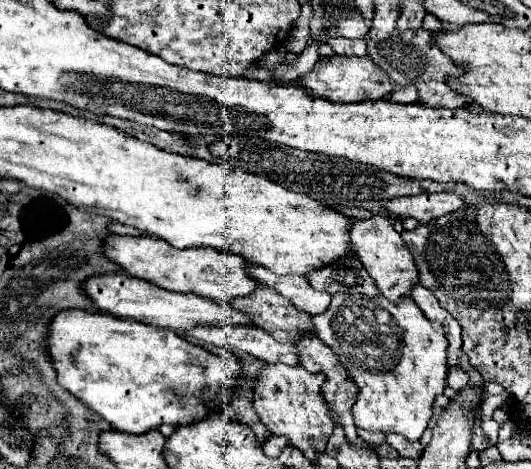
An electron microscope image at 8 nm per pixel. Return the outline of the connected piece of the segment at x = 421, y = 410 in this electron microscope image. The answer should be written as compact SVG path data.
M333 295L333 303L323 315L313 315L317 337L325 341L339 357L339 365L345 365L351 381L357 385L357 401L351 409L357 427L381 433L399 433L407 441L419 441L433 415L433 401L445 389L447 379L447 339L439 323L427 321L411 299L401 299L399 305L379 295L365 299L357 305L343 303L343 297Z

